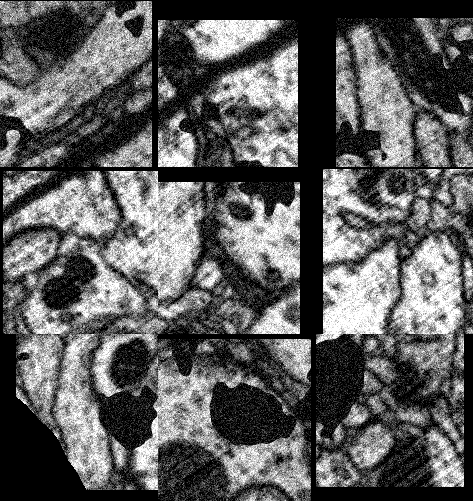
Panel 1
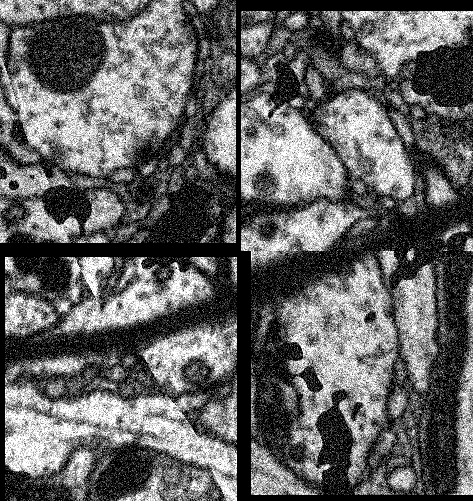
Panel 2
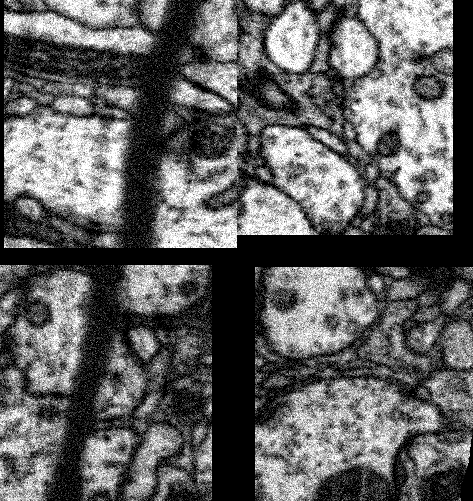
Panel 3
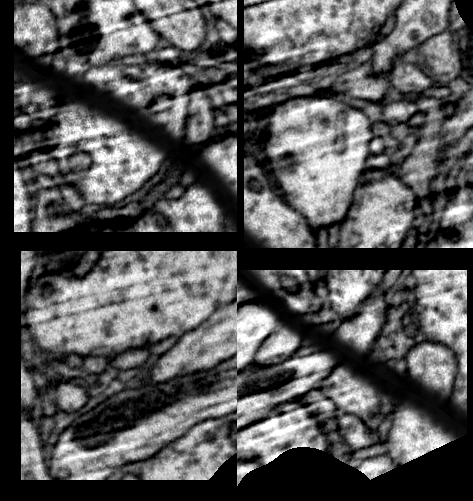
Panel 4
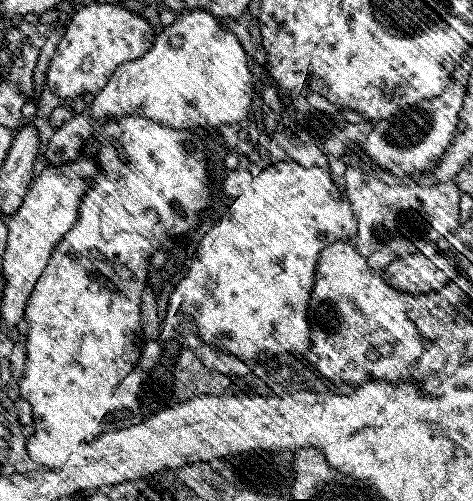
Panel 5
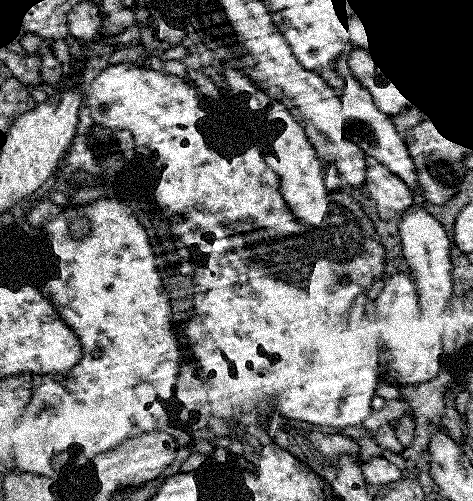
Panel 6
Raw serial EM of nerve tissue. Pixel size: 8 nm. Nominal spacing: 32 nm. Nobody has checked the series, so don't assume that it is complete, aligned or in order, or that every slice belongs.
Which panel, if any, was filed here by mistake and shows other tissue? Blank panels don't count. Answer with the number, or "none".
none

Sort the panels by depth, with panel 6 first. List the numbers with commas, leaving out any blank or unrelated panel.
6, 4, 2, 3, 1, 5

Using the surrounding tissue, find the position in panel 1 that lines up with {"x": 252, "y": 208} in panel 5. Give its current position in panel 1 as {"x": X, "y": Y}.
{"x": 181, "y": 225}

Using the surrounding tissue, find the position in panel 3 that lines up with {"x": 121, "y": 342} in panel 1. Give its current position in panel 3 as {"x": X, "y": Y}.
{"x": 159, "y": 494}

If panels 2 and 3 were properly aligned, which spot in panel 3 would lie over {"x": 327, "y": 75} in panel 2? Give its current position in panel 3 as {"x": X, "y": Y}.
{"x": 372, "y": 226}

